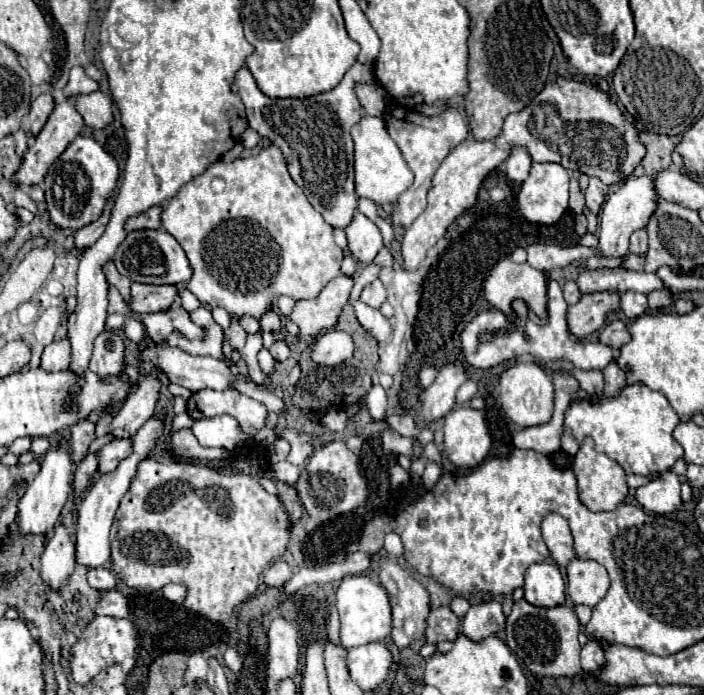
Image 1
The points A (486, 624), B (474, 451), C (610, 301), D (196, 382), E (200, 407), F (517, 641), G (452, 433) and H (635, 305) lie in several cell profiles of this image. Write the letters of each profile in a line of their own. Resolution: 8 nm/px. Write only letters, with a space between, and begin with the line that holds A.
A
B G
C
D
E
F
H

